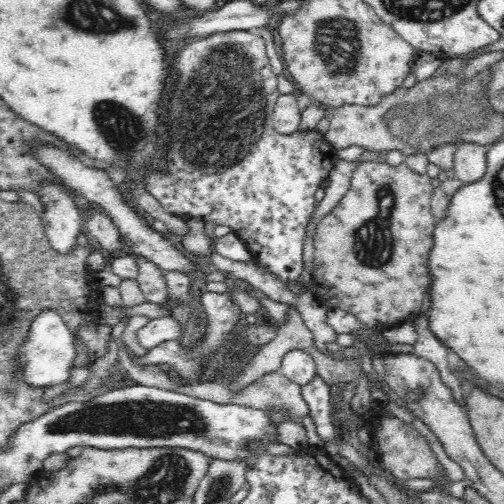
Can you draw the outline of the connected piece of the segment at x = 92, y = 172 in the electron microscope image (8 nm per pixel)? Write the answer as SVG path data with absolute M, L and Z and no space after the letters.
M38 146L36 148L36 155L46 167L52 170L53 173L56 173L56 176L64 180L68 187L80 191L86 199L96 203L99 208L103 208L104 212L110 216L112 222L118 227L118 232L123 242L128 244L128 248L130 248L134 256L143 256L164 272L180 272L188 275L196 270L196 262L186 258L178 250L178 247L150 227L136 209L130 206L128 201L124 199L120 189L117 188L117 184L114 184L112 178L105 171L88 166L79 157L62 152L54 146Z

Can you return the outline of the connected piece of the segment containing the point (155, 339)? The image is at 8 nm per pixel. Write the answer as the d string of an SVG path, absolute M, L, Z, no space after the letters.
M170 314L170 316L150 320L138 330L137 338L141 346L150 350L165 340L177 340L182 334L184 334L182 322Z

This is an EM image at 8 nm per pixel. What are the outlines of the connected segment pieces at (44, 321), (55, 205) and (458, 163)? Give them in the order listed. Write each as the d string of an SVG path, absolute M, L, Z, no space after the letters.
M42 308L30 324L26 338L16 348L13 362L18 372L14 372L14 379L18 379L28 388L47 389L68 384L72 380L72 372L79 359L79 343L75 327L68 324L61 313L53 308Z
M48 187L39 197L45 211L42 222L45 237L58 254L70 254L78 245L82 229L82 214L74 201L59 187Z
M457 142L458 145L453 154L451 170L454 177L463 184L475 182L484 176L486 168L486 148L478 143Z

